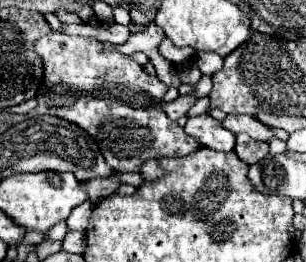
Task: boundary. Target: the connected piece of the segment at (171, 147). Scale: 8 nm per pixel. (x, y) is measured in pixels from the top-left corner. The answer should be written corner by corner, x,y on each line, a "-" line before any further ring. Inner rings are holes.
51,32
35,42
35,52
45,64
45,86
37,92
39,106
31,118
55,114
83,130
99,144
103,158
113,170
139,172
141,164
155,156
185,156
199,148
199,142
169,120
159,108
167,86
155,82
143,66
115,50
113,44
97,38
65,36

